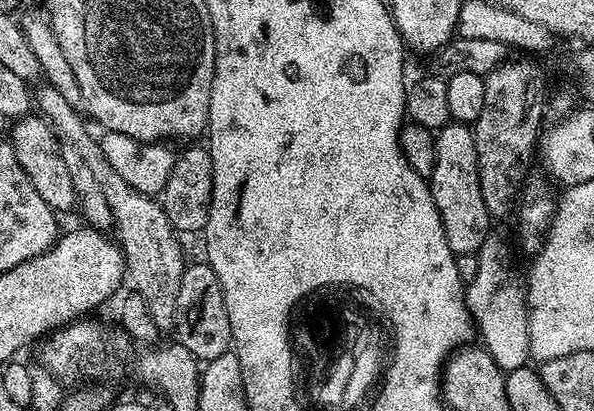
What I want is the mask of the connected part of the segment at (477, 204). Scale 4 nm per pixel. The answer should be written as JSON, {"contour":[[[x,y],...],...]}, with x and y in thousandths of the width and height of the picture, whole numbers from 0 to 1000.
{"contour":[[[756,294],[749,309],[741,311],[734,328],[734,380],[724,453],[763,620],[801,616],[825,560],[825,526],[811,489],[811,460],[805,450],[801,365],[790,302]]]}

